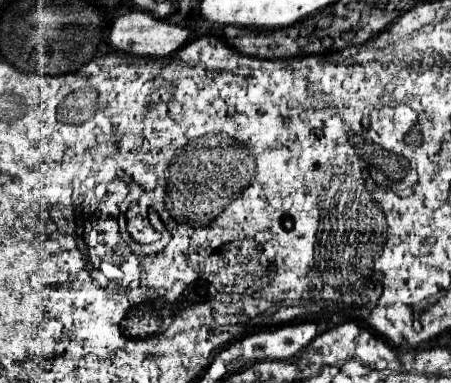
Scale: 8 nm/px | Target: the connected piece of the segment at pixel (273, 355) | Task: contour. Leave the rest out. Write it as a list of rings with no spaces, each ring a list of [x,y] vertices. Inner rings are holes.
[[[298,322],[298,324],[286,324],[274,330],[250,334],[234,342],[232,346],[240,346],[242,358],[246,358],[248,362],[288,360],[306,344],[310,344],[314,336],[316,336],[314,322]]]

